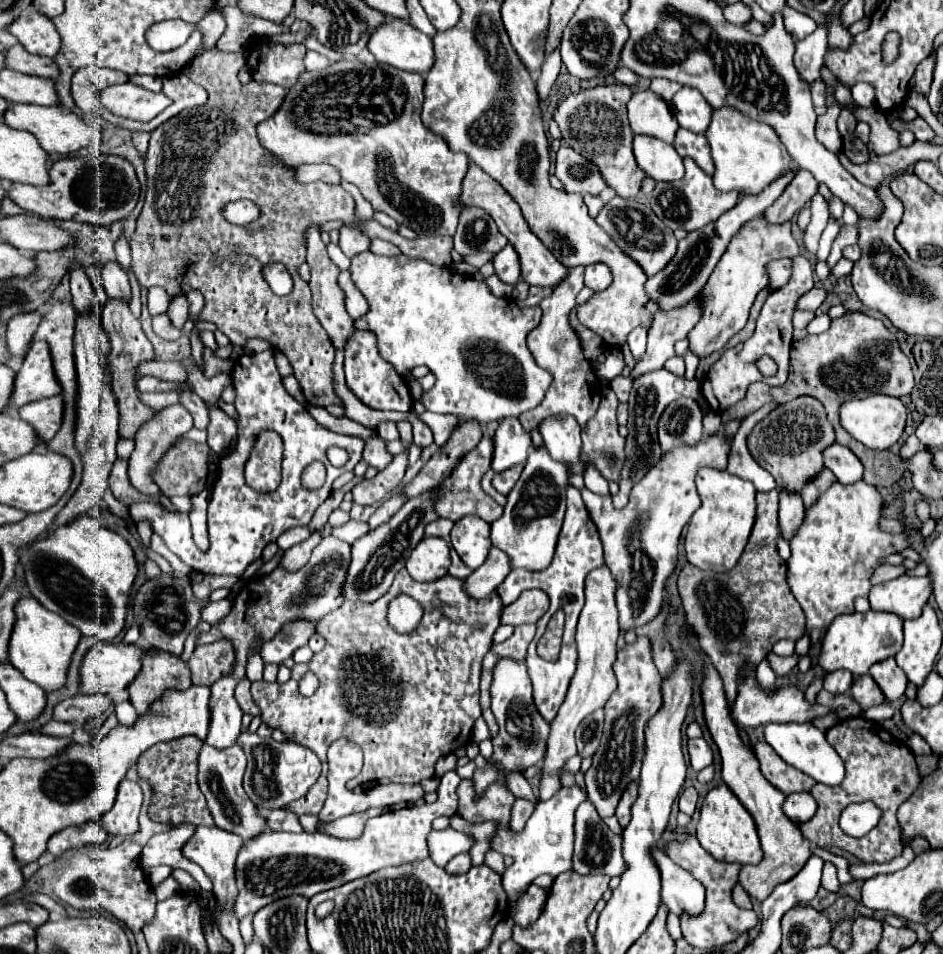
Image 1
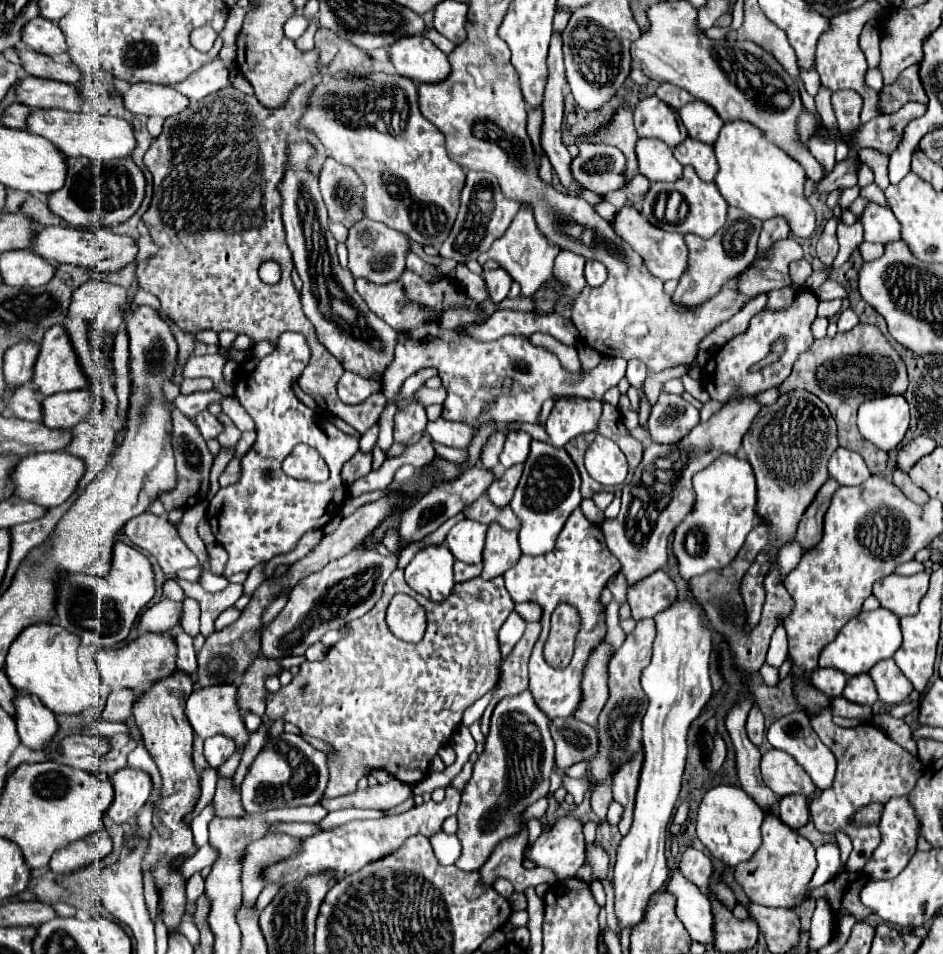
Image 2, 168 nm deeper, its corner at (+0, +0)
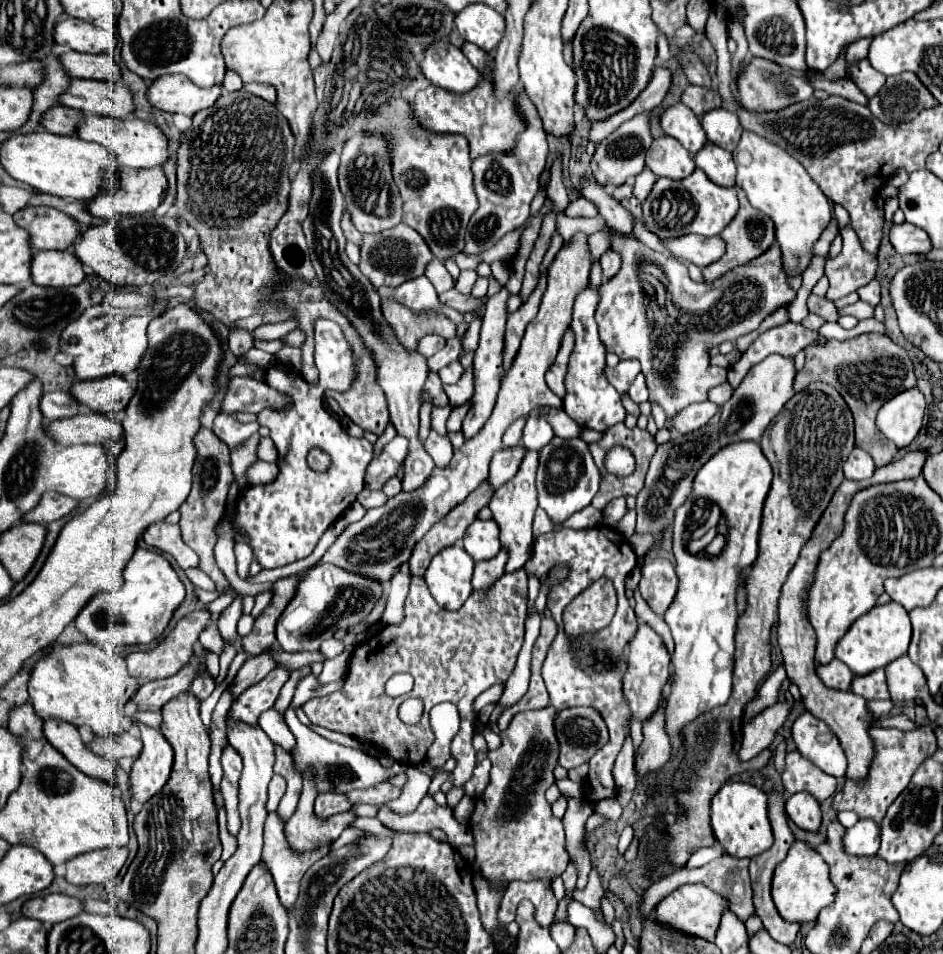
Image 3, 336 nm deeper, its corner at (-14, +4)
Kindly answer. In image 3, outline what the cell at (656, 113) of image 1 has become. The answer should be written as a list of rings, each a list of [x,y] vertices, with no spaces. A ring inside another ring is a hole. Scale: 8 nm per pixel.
[[[674,104],[670,110],[666,110],[662,114],[660,124],[664,132],[676,138],[692,156],[708,142],[706,132],[700,126],[700,120],[684,104]]]

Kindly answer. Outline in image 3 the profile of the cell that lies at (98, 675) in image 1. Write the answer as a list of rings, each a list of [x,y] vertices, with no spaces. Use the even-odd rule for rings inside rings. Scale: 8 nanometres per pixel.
[[[198,608],[194,612],[190,612],[188,616],[184,616],[176,628],[152,650],[148,652],[134,652],[126,658],[126,664],[128,664],[128,672],[134,674],[134,678],[140,678],[140,682],[148,682],[148,680],[160,680],[160,678],[168,678],[172,674],[176,674],[178,670],[182,670],[188,660],[192,658],[194,654],[194,644],[198,642],[198,636],[200,632],[208,626],[210,622],[210,612],[206,608]]]

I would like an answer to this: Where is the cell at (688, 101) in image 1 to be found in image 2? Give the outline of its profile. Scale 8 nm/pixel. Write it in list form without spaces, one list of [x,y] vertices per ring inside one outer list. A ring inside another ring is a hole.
[[[688,102],[678,110],[688,136],[702,140],[706,144],[714,144],[714,140],[718,138],[718,132],[722,128],[722,120],[718,118],[718,114],[714,114],[712,106],[706,106],[706,102]]]

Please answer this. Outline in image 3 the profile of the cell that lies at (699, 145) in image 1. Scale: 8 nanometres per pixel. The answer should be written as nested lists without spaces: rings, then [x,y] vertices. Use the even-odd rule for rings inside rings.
[[[708,144],[704,146],[704,150],[700,150],[700,154],[696,154],[694,158],[696,166],[702,168],[706,172],[706,176],[724,188],[732,188],[736,182],[736,164],[730,152],[722,150],[716,144]]]

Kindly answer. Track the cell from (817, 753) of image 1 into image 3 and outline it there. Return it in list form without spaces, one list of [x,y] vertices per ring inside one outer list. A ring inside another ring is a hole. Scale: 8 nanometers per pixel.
[[[810,712],[796,718],[792,726],[796,748],[802,756],[814,762],[822,772],[842,778],[846,770],[846,756],[836,734]]]

